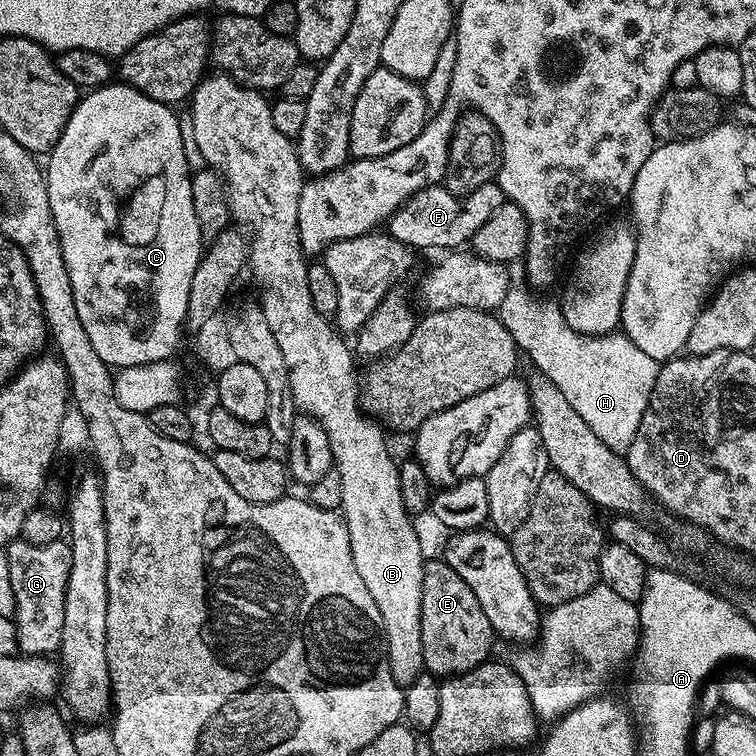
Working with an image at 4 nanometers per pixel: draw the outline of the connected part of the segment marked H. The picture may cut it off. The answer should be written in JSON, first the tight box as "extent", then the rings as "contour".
{"extent":[498,286,660,453],"contour":[[[516,286],[509,287],[506,298],[502,298],[498,315],[500,320],[510,330],[517,349],[532,359],[537,373],[546,377],[562,394],[566,394],[566,402],[574,406],[574,410],[582,416],[594,434],[610,446],[610,450],[627,453],[630,442],[634,442],[634,434],[642,422],[642,414],[646,414],[646,406],[650,402],[650,394],[654,390],[654,382],[660,373],[660,364],[654,358],[638,350],[634,342],[625,336],[623,331],[607,332],[604,336],[587,336],[574,330],[566,322],[564,309],[559,303],[552,300],[539,300],[531,291],[523,292]]]}

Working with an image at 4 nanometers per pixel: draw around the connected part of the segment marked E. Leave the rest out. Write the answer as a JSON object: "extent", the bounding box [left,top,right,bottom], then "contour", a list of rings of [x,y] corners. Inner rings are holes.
{"extent":[422,558,494,678],"contour":[[[442,558],[429,559],[424,565],[422,578],[422,658],[424,667],[437,678],[457,676],[463,672],[474,670],[479,664],[485,663],[492,652],[494,633],[490,626],[490,618],[486,618],[486,610],[474,598],[474,590],[462,582],[462,574],[454,570]]]}

